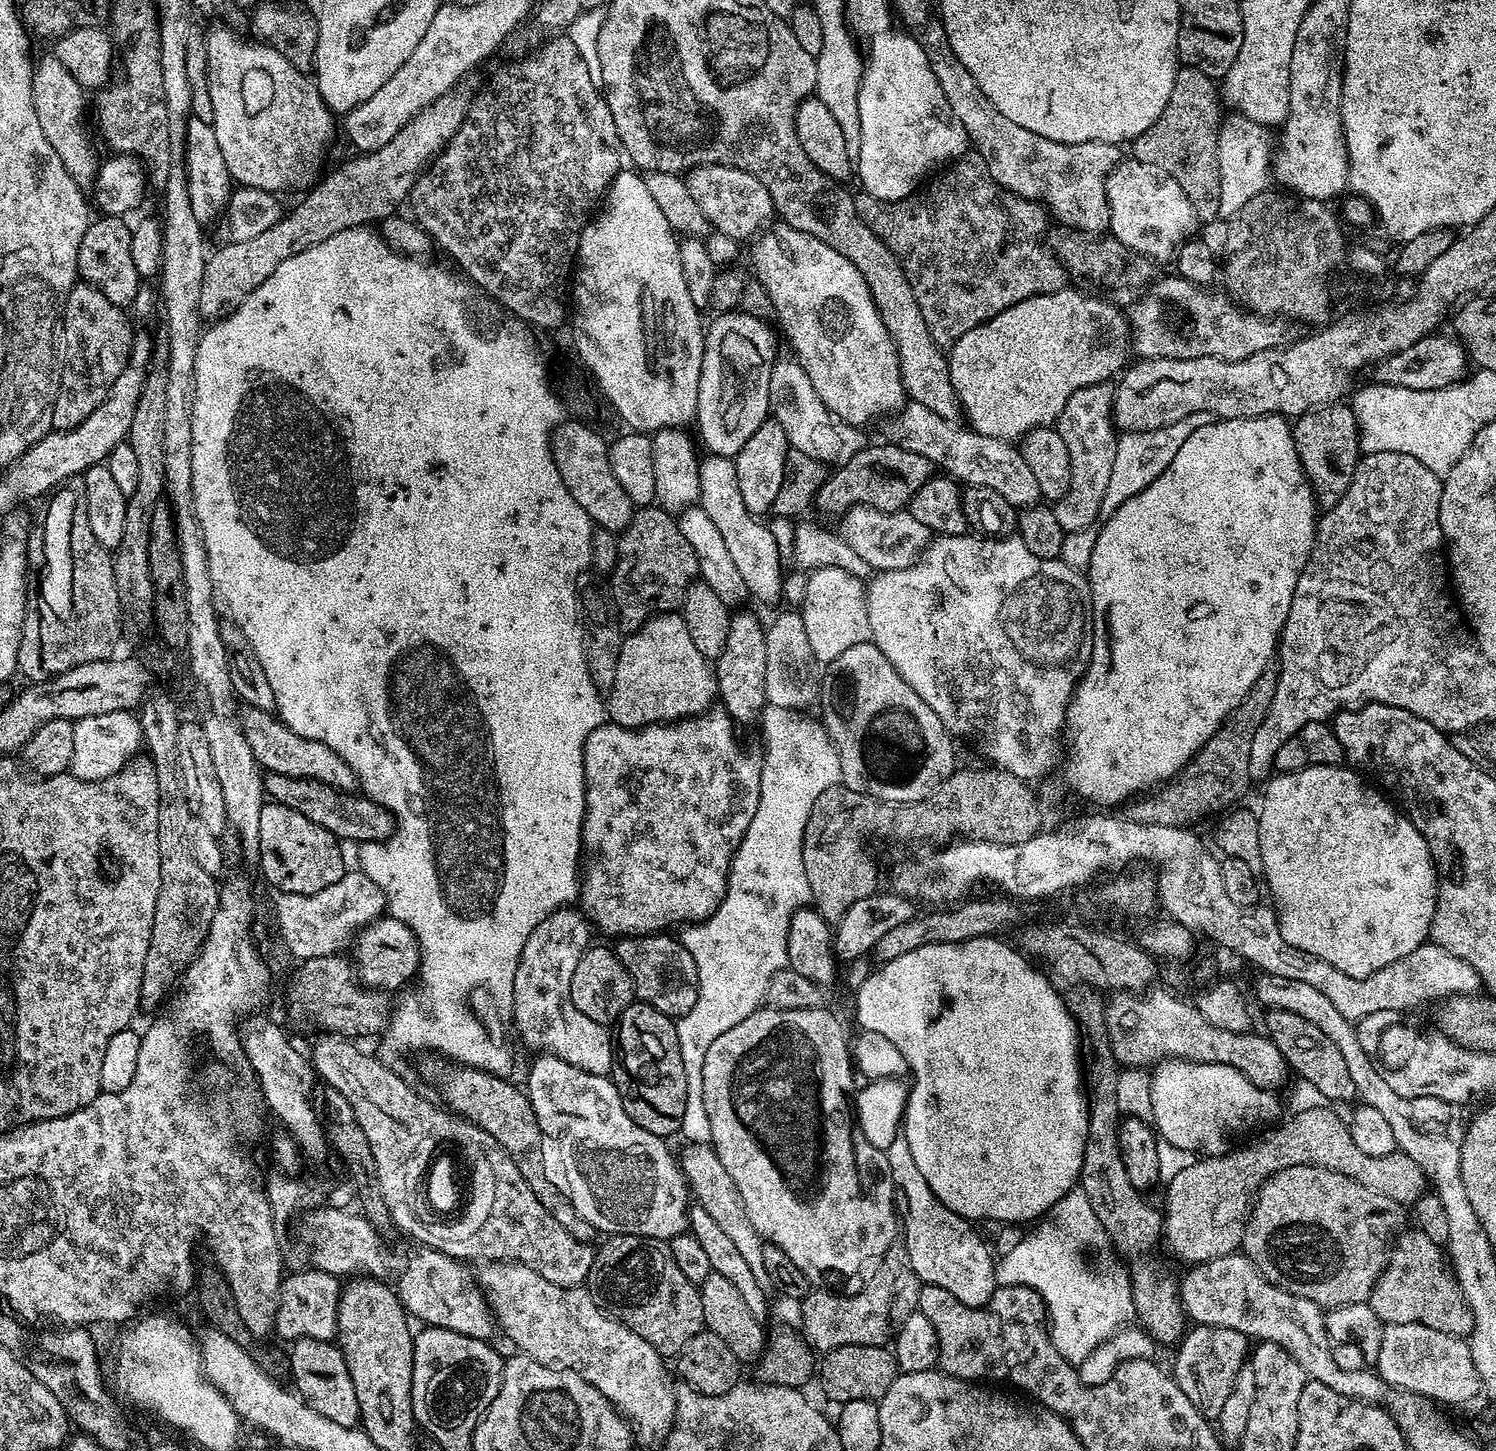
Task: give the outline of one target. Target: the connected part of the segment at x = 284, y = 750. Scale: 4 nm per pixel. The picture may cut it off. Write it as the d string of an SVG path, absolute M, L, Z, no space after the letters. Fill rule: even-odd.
M244 704L239 709L239 720L241 730L253 750L253 756L265 773L277 772L290 778L317 780L338 792L350 792L357 787L354 770L350 770L350 766L346 766L346 762L342 762L342 758L338 758L338 754L334 754L330 746L314 742L302 734L294 734L294 730L287 728L284 721L273 715L269 709Z

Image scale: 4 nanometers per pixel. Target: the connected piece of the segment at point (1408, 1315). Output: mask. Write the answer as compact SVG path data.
M1418 1230L1411 1231L1404 1232L1397 1238L1396 1245L1388 1256L1388 1269L1385 1267L1381 1271L1376 1284L1372 1287L1370 1303L1374 1314L1378 1314L1378 1318L1384 1324L1421 1324L1430 1326L1430 1330L1442 1330L1442 1334L1461 1338L1471 1336L1472 1312L1460 1293L1460 1283L1457 1282L1441 1245L1435 1244Z

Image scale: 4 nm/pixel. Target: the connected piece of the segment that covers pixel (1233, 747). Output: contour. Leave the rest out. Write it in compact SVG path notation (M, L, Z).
M1256 690L1249 691L1248 699L1243 700L1230 715L1220 724L1220 729L1197 750L1191 760L1180 769L1171 779L1164 781L1155 790L1145 791L1135 798L1127 801L1127 819L1143 824L1175 824L1177 826L1187 825L1192 818L1200 814L1210 812L1223 813L1231 809L1237 803L1235 801L1248 788L1250 777L1248 774L1248 758L1250 756L1250 738L1253 737L1254 730L1260 725L1260 720L1264 717L1266 696Z

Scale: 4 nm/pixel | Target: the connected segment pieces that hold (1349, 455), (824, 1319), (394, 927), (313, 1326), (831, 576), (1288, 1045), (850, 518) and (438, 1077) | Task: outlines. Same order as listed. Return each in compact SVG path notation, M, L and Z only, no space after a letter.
M1333 402L1324 404L1321 408L1311 408L1309 412L1304 412L1301 416L1295 417L1291 421L1291 425L1294 446L1298 450L1300 465L1309 484L1312 485L1312 495L1316 497L1317 505L1324 510L1333 508L1338 502L1338 498L1342 498L1342 494L1346 494L1346 490L1354 478L1354 470L1360 465L1362 455L1360 451L1360 431L1351 403Z
M887 1275L872 1276L853 1296L839 1296L836 1292L812 1290L804 1297L800 1320L804 1323L802 1335L817 1353L825 1354L836 1347L880 1346L890 1340L890 1280Z
M384 914L357 931L354 937L355 946L356 949L350 952L350 960L365 988L403 989L403 984L420 971L420 944L416 941L414 930L410 930L406 922L398 922L398 918L393 916Z
M311 1266L305 1268L305 1272L298 1272L294 1276L285 1275L280 1285L280 1307L276 1309L275 1335L280 1335L285 1342L302 1338L335 1341L342 1291L341 1277Z
M841 567L815 568L807 576L800 613L813 659L817 663L827 664L850 646L867 643L871 639L865 610L865 585L859 577Z
M1281 1008L1271 1009L1267 1015L1263 1031L1268 1039L1274 1042L1274 1046L1278 1046L1282 1058L1297 1077L1310 1082L1329 1102L1357 1099L1354 1082L1350 1082L1350 1073L1346 1070L1342 1053L1338 1051L1338 1046L1333 1040L1326 1038L1326 1034L1322 1034L1318 1026L1314 1026L1314 1022L1302 1018L1302 1014L1292 1014L1290 1010Z
M855 504L839 517L838 523L838 535L849 546L854 546L854 550L872 570L905 568L928 547L930 539L928 528L906 510L883 512L865 504Z
M424 1054L419 1060L421 1078L436 1084L437 1090L440 1091L439 1099L455 1115L467 1120L469 1124L476 1124L482 1130L486 1130L486 1134L490 1134L507 1150L518 1170L522 1170L522 1178L526 1178L526 1182L532 1187L542 1206L546 1206L548 1213L571 1236L585 1242L591 1241L593 1239L591 1236L597 1235L596 1228L580 1217L578 1210L574 1210L567 1195L558 1187L557 1181L555 1179L552 1181L544 1169L544 1156L540 1153L540 1144L542 1145L540 1127L528 1101L527 1091L523 1087L515 1088L510 1082L511 1079L495 1076L492 1072L483 1072L465 1064L449 1062L439 1054Z

